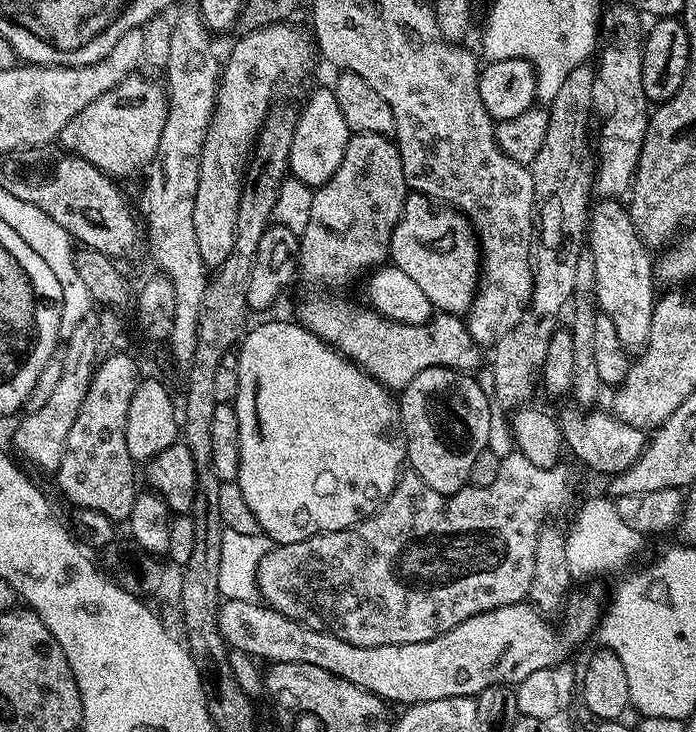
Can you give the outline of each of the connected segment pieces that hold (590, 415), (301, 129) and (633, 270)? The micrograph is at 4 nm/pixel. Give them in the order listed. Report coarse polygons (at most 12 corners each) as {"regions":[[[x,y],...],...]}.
{"regions":[[[576,406],[558,416],[564,443],[596,472],[625,472],[645,429]],[[335,91],[296,117],[291,175],[313,190],[342,166],[349,139]],[[595,205],[586,244],[599,311],[643,352],[658,299],[653,253],[627,207]]]}

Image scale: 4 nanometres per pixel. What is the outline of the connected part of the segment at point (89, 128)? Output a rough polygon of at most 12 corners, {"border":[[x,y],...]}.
{"border":[[128,76],[62,126],[59,147],[113,178],[143,173],[163,83]]}

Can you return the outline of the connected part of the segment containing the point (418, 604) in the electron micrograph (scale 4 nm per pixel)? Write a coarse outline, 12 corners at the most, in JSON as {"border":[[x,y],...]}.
{"border":[[564,462],[453,496],[408,470],[354,526],[276,544],[275,612],[426,642],[534,578]]}

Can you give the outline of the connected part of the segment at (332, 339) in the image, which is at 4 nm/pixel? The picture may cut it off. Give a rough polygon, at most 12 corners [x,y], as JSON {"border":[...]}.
{"border":[[334,292],[298,322],[383,388],[427,368],[477,371],[459,315],[387,320]]}

